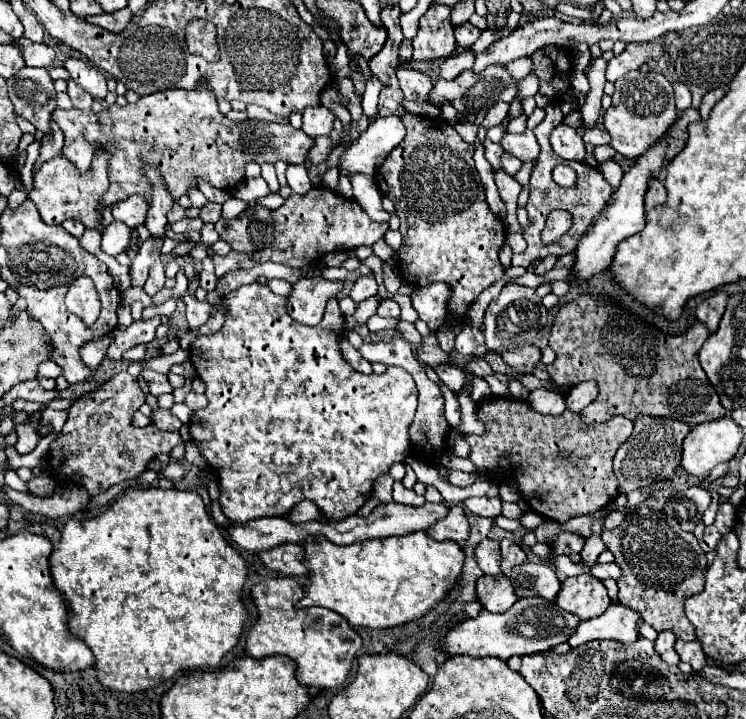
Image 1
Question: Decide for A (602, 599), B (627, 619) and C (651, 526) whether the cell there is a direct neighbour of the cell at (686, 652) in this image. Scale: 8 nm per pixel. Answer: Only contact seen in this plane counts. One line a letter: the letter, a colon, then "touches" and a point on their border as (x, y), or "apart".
A: apart
B: apart
C: touches (686, 640)

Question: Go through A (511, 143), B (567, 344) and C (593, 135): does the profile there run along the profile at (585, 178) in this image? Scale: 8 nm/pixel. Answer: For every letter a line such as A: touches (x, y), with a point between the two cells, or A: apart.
A: touches (538, 146)
B: apart
C: apart

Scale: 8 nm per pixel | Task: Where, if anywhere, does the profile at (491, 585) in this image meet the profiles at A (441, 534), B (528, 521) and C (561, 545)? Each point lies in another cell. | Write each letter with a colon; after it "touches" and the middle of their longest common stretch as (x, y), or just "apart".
A: apart
B: apart
C: apart

